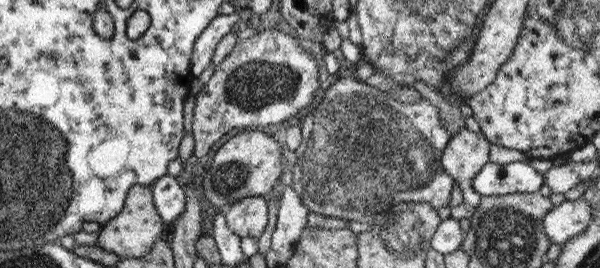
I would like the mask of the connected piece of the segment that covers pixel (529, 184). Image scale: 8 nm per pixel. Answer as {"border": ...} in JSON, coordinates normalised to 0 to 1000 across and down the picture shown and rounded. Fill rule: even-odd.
{"border":[[[877,604],[807,612],[787,672],[787,701],[803,731],[827,724],[897,724],[907,694],[907,657],[887,634]]]}

